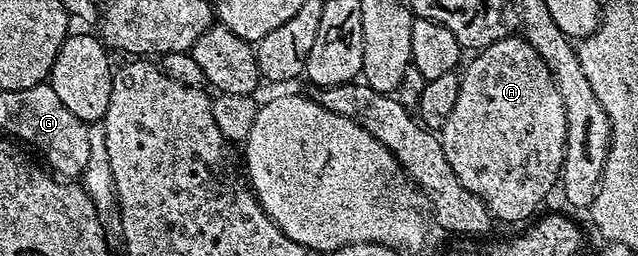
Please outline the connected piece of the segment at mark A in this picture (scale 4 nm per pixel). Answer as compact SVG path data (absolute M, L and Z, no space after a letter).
M505 35L500 37L494 43L487 45L486 48L479 50L473 56L476 58L468 66L466 66L467 64L463 66L463 69L465 68L464 73L459 74L458 99L454 99L454 107L450 111L446 123L440 126L438 130L442 151L446 155L446 163L450 163L450 167L454 167L454 175L458 175L458 179L462 179L462 187L466 187L466 191L474 191L474 195L478 195L478 199L482 199L482 203L488 208L488 212L492 214L497 222L524 220L524 222L527 222L533 216L531 213L547 199L548 192L552 189L552 184L554 186L557 184L565 153L565 107L556 86L556 81L552 77L552 72L546 67L542 55L538 55L538 51L534 51L534 47L530 47L530 43L524 40L523 36L515 36Z

